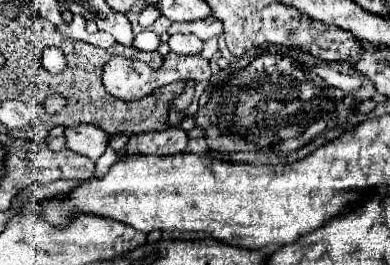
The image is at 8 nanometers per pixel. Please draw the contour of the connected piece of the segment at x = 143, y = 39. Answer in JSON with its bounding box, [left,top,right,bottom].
[133,28,161,52]

